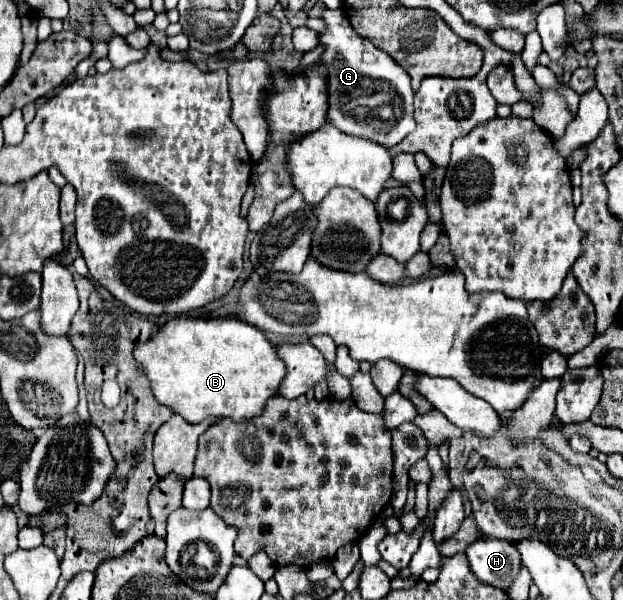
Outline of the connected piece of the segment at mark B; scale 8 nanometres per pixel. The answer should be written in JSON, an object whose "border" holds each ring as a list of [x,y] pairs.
{"border":[[[238,317],[170,319],[158,329],[154,337],[150,337],[146,343],[140,343],[134,349],[134,359],[138,361],[138,369],[146,373],[156,401],[160,405],[170,407],[174,413],[182,415],[188,423],[202,423],[206,417],[226,417],[232,421],[256,417],[258,413],[262,413],[262,405],[266,403],[266,399],[276,395],[278,385],[286,373],[282,359],[278,359],[276,349],[266,339],[266,335]]]}

